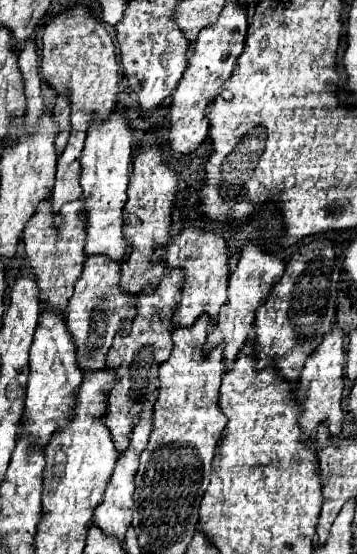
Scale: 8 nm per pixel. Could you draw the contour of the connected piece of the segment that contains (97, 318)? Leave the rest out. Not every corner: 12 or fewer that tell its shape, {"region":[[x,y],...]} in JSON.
{"region":[[87,258],[69,300],[77,366],[95,372],[117,334],[127,336],[135,296],[121,268]]}

